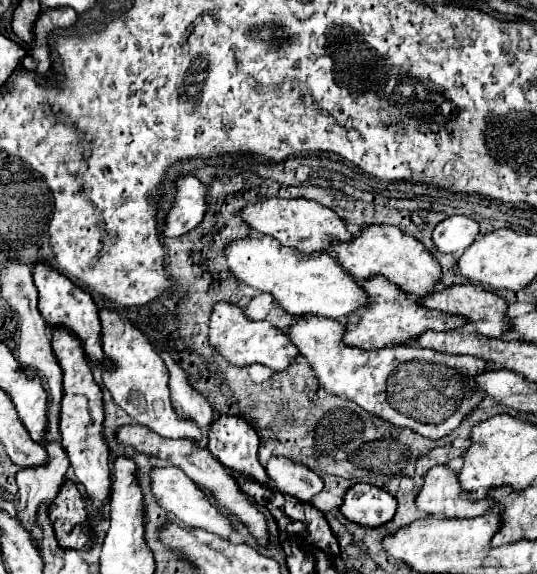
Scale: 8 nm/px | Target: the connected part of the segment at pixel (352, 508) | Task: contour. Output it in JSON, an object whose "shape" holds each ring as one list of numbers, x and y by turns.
{"shape":[[371,484,351,486,343,496,343,504,339,506,347,520,371,528,389,522,395,514,395,508,397,502,393,496]]}

